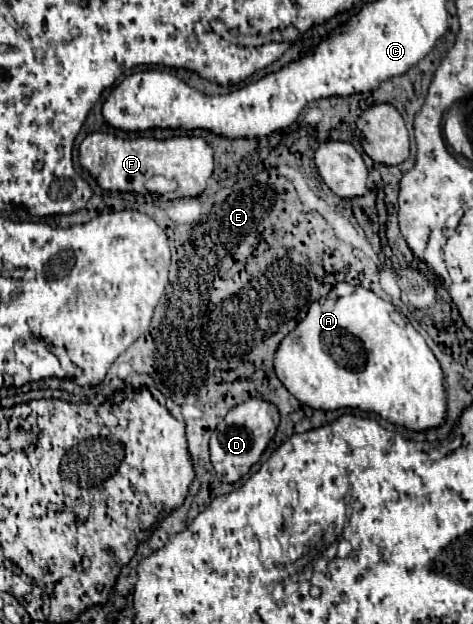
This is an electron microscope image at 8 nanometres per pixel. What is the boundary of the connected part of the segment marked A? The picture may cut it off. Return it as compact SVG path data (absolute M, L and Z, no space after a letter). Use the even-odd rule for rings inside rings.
M338 283L326 297L312 303L306 317L280 343L274 355L274 369L284 387L300 403L312 409L334 411L340 407L352 407L372 411L390 423L404 425L414 431L438 427L446 417L442 369L424 337L392 303L386 303L376 293L360 285Z

